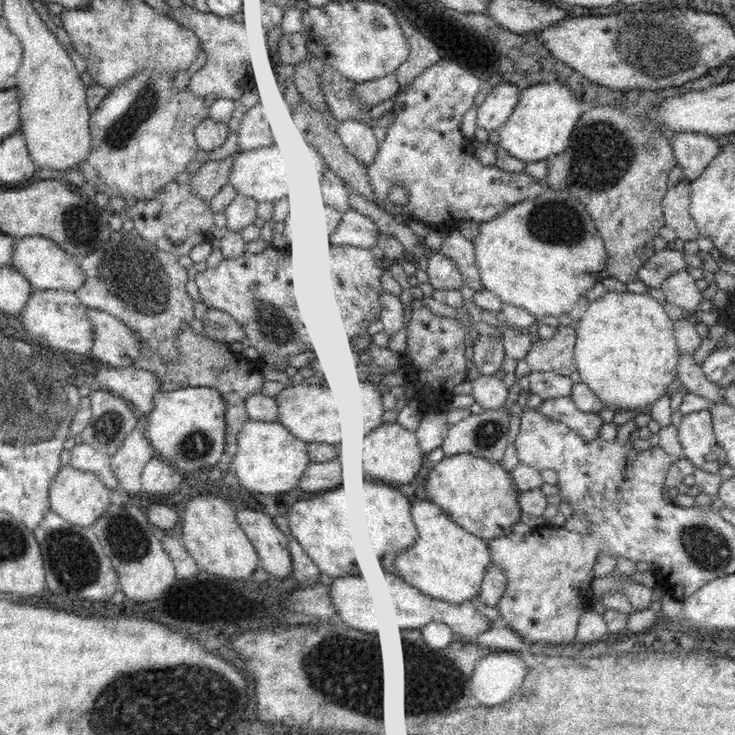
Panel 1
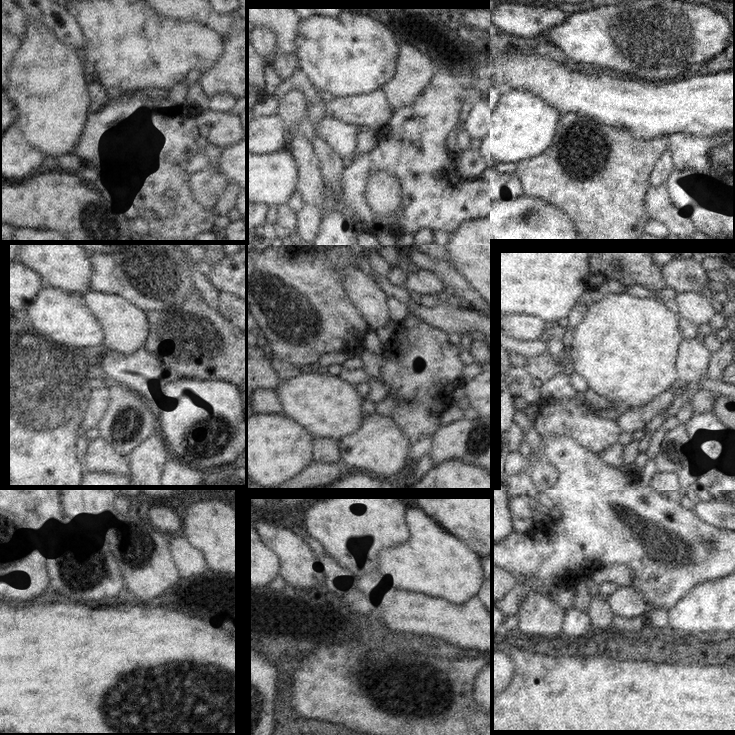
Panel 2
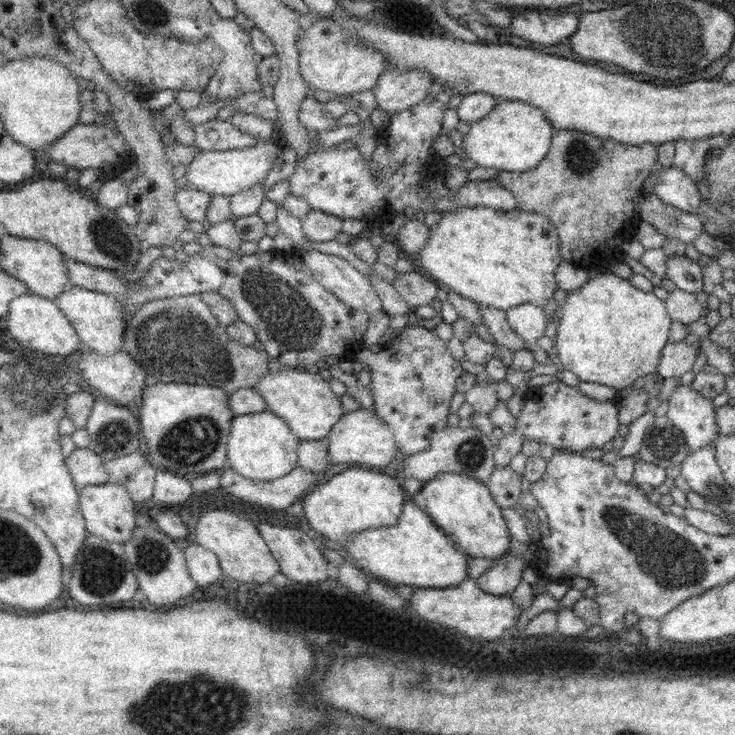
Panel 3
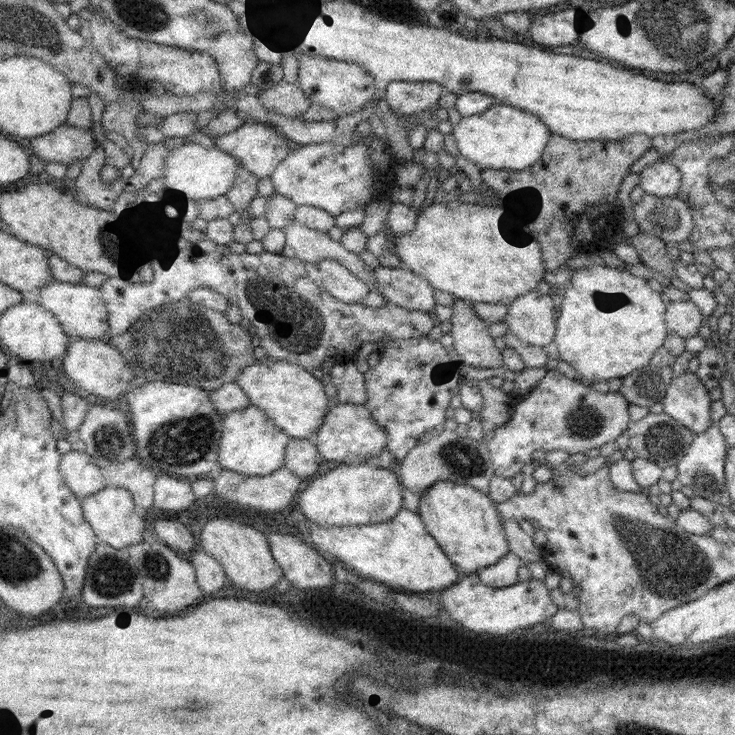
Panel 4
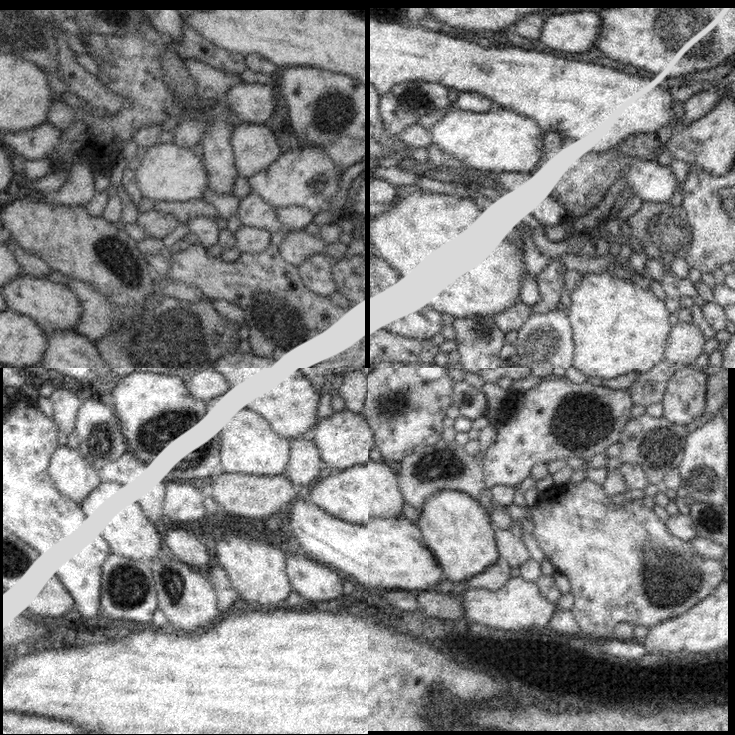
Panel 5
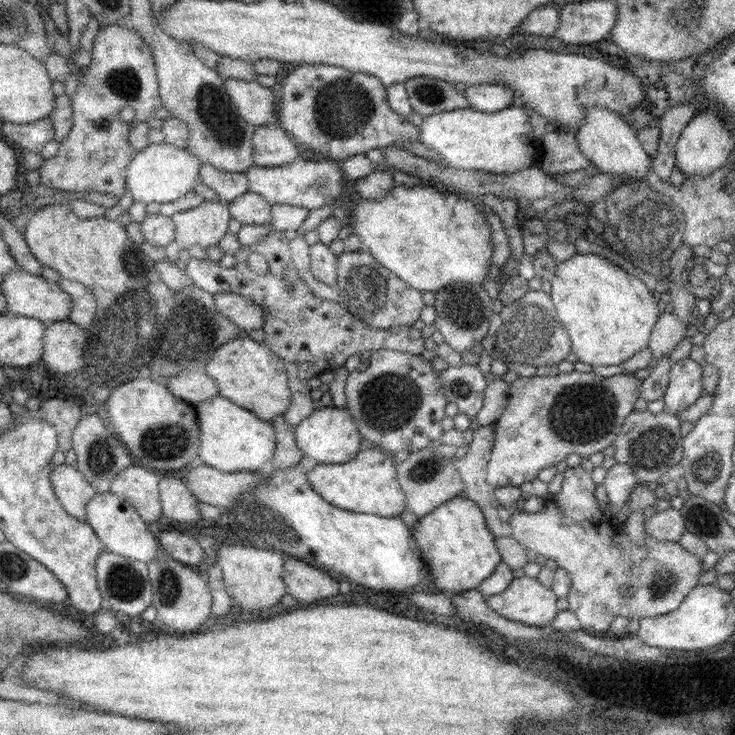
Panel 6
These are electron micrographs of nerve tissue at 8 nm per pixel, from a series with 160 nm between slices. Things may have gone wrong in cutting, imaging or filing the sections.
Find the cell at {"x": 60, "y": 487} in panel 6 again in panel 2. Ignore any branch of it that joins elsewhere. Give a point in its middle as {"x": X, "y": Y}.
{"x": 100, "y": 457}

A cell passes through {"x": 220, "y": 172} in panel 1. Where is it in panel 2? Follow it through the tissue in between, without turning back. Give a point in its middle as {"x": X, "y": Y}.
{"x": 207, "y": 186}

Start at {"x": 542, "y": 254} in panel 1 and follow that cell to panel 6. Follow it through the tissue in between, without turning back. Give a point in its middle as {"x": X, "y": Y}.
{"x": 428, "y": 238}

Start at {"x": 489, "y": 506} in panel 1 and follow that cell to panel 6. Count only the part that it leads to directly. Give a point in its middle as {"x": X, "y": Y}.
{"x": 459, "y": 550}

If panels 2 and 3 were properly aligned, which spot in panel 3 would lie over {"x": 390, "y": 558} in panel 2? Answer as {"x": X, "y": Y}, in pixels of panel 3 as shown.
{"x": 385, "y": 550}

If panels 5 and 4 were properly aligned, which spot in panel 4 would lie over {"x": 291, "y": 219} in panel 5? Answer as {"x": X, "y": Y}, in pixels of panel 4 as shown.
{"x": 301, "y": 217}

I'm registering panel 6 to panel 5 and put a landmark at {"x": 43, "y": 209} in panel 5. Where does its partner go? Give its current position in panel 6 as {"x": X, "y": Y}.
{"x": 54, "y": 209}

